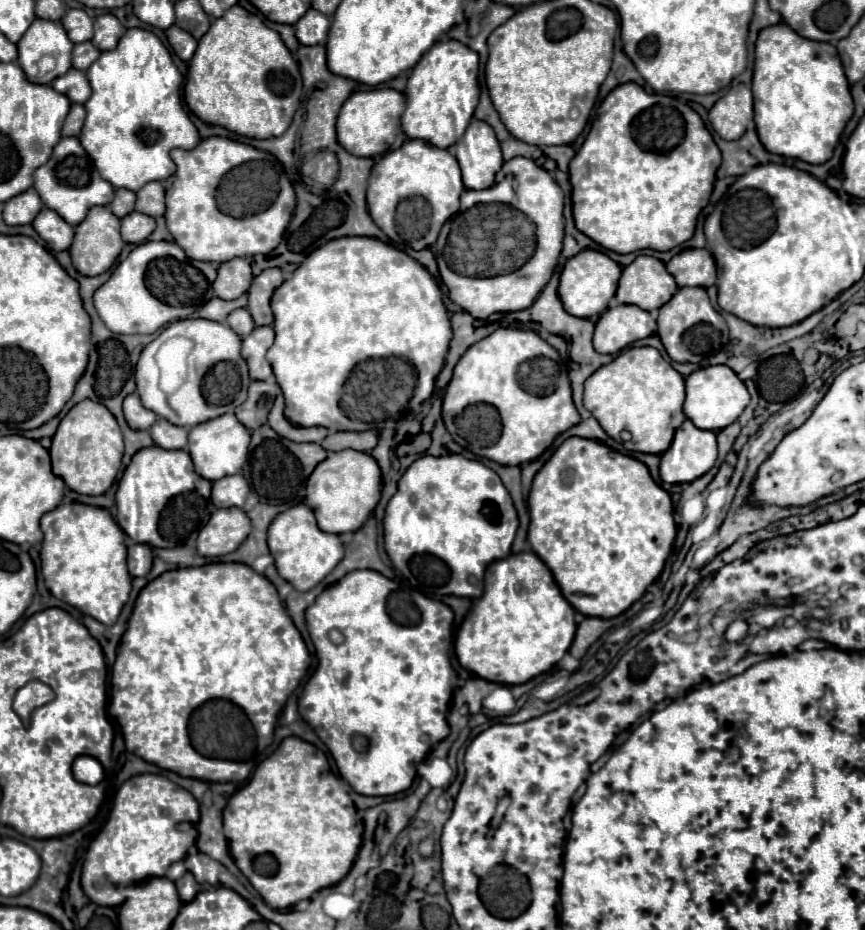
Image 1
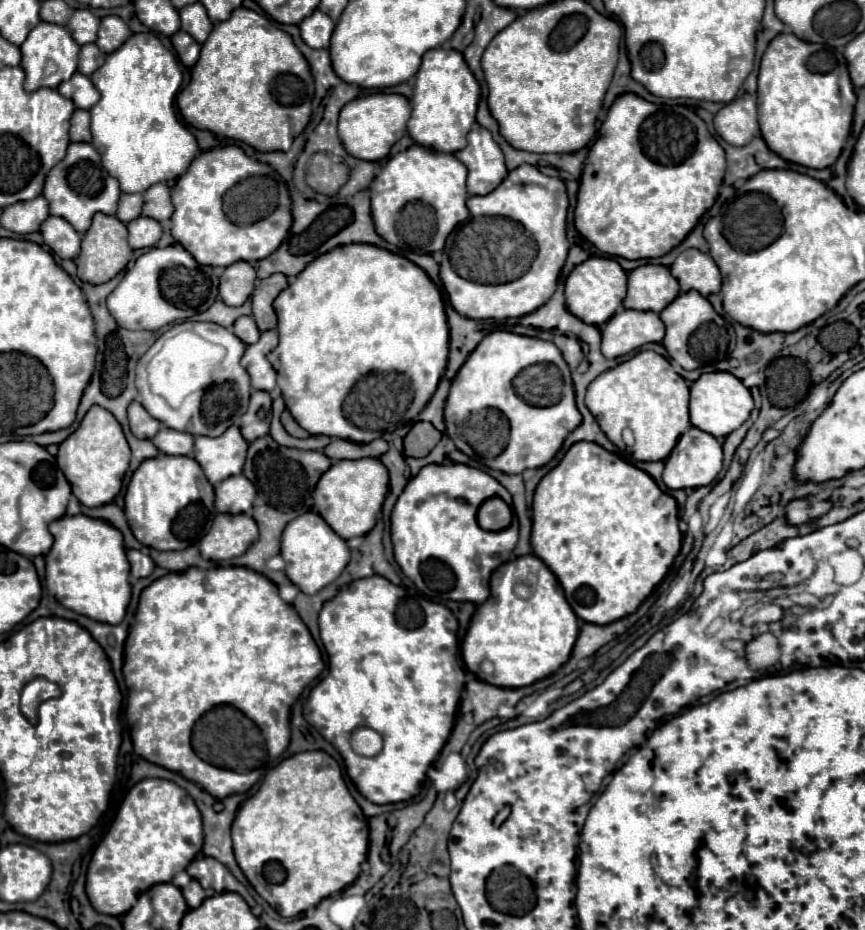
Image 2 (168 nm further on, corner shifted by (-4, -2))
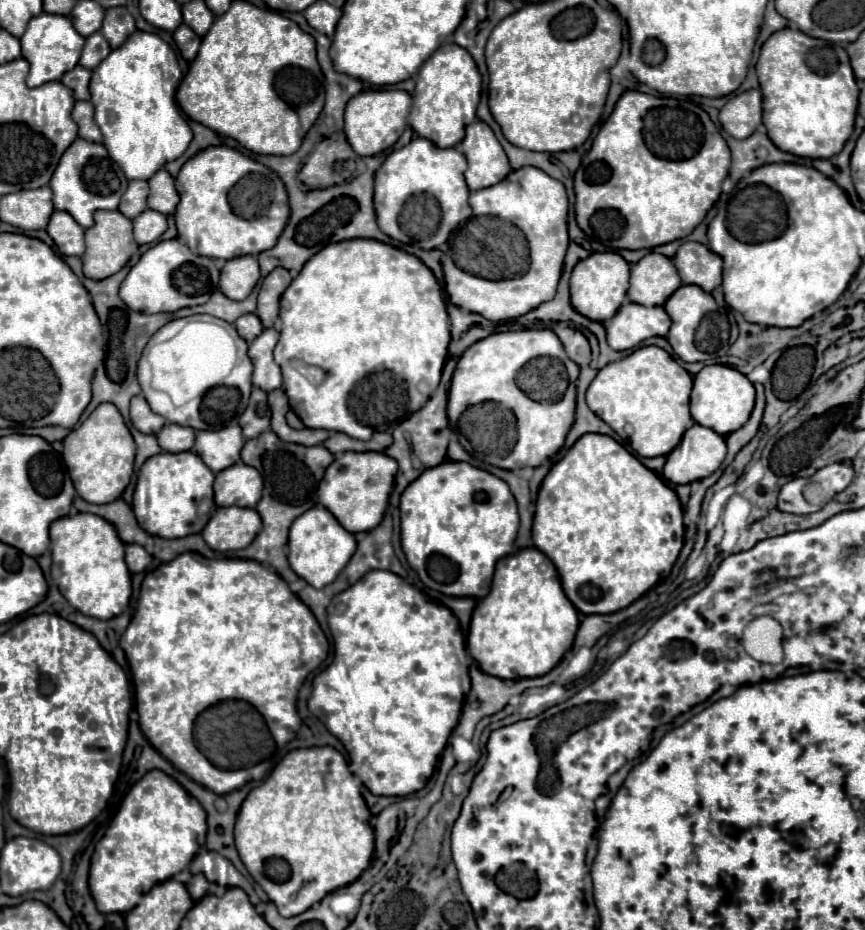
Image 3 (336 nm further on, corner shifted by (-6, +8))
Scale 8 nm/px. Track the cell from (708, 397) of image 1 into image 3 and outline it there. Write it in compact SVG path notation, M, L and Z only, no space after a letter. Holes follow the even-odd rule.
M722 364L704 366L694 376L694 388L690 396L690 414L698 424L716 430L720 436L728 436L740 426L744 426L744 422L748 422L754 410L754 400L756 400L754 386L742 372Z

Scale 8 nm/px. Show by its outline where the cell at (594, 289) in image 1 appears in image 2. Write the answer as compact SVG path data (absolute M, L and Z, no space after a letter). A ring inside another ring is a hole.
M590 256L586 262L578 264L566 278L566 306L568 310L586 324L598 326L606 322L622 304L626 296L626 272L614 258Z

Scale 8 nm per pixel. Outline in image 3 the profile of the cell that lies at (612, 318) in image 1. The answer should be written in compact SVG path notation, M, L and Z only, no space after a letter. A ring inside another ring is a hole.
M628 302L618 310L618 314L614 318L604 322L604 328L606 328L608 344L612 350L630 350L652 336L666 336L670 330L670 316L666 314L666 310L662 306L648 308L648 306Z

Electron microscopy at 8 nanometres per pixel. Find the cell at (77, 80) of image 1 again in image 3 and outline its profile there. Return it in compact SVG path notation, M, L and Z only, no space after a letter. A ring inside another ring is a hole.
M76 66L74 70L62 76L62 84L74 92L74 100L90 100L88 82L90 82L90 72L84 70L82 66Z

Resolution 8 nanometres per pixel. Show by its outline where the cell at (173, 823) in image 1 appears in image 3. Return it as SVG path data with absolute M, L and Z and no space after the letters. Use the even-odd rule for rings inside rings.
M150 770L132 786L106 834L96 844L88 884L102 914L126 914L156 882L182 872L206 842L206 814L176 780L162 770Z

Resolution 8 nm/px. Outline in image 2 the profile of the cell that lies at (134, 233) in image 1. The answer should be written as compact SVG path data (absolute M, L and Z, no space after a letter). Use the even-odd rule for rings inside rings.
M140 216L128 224L128 232L130 232L128 244L132 248L150 248L160 240L162 226L160 226L160 222L152 220L148 216Z

